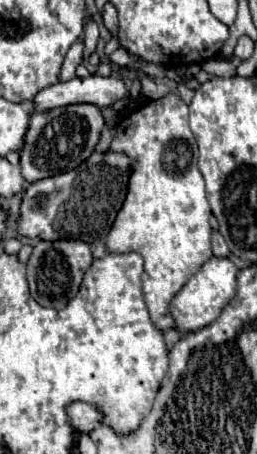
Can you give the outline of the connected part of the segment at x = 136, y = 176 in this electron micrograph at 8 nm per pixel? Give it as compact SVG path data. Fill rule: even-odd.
M169 93L161 99L149 101L141 109L133 111L125 125L121 127L121 133L115 135L111 143L113 151L123 151L129 153L137 165L133 167L131 173L131 183L129 183L129 193L127 199L107 235L107 251L109 253L139 253L145 261L145 275L143 277L143 295L145 303L151 315L153 325L159 331L169 331L175 327L175 321L169 313L169 303L177 295L177 291L189 281L195 271L213 255L211 253L211 209L205 197L205 181L203 175L197 169L195 163L195 139L189 129L189 109L177 97L175 93Z

